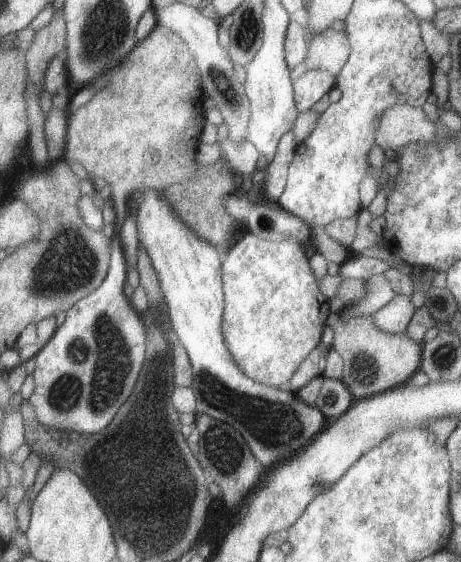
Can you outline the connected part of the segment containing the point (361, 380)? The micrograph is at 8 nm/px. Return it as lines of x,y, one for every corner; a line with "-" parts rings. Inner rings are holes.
335,313
329,314
326,322
334,332
333,348
344,360
342,381
349,387
356,400
382,393
409,383
412,375
420,370
422,345
407,332
391,334
375,326
372,315
351,320
341,320

